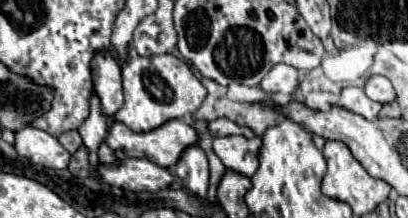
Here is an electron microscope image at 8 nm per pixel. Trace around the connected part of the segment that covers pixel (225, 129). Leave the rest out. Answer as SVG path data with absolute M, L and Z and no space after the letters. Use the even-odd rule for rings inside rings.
M216 119L216 121L210 121L208 127L210 127L210 133L212 133L214 137L222 137L222 135L244 135L244 137L248 137L248 139L254 137L254 131L252 131L250 127L236 125L236 123L228 121L228 119Z

